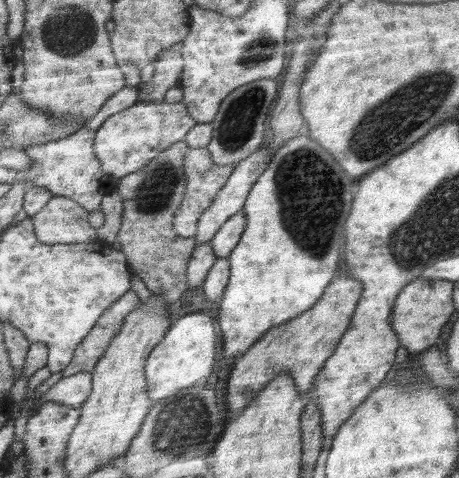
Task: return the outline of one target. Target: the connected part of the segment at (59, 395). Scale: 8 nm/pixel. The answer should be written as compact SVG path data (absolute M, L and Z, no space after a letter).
M79 372L62 377L45 394L41 401L57 401L71 408L81 408L93 391L93 373Z

